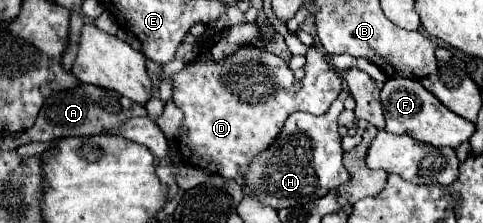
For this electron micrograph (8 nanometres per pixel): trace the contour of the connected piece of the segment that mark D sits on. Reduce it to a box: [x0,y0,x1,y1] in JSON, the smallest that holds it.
[170,45,342,187]

